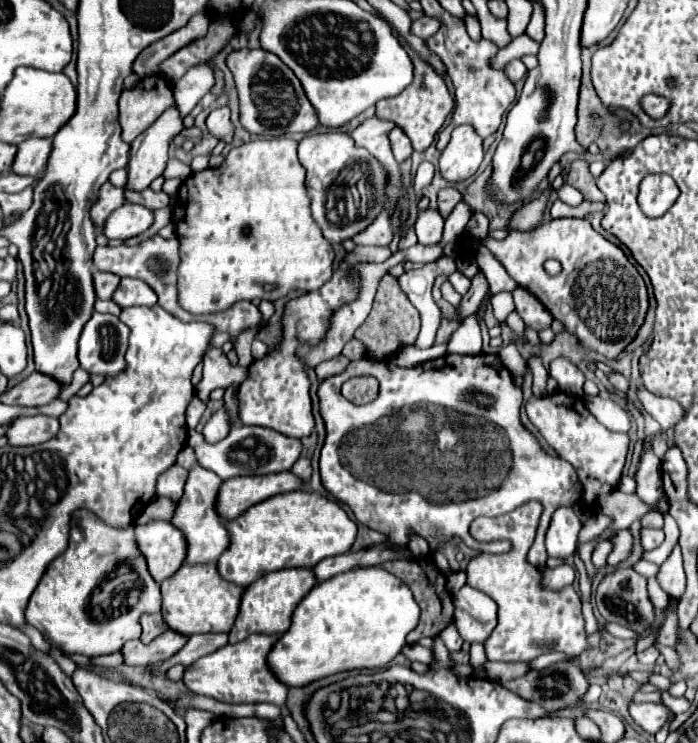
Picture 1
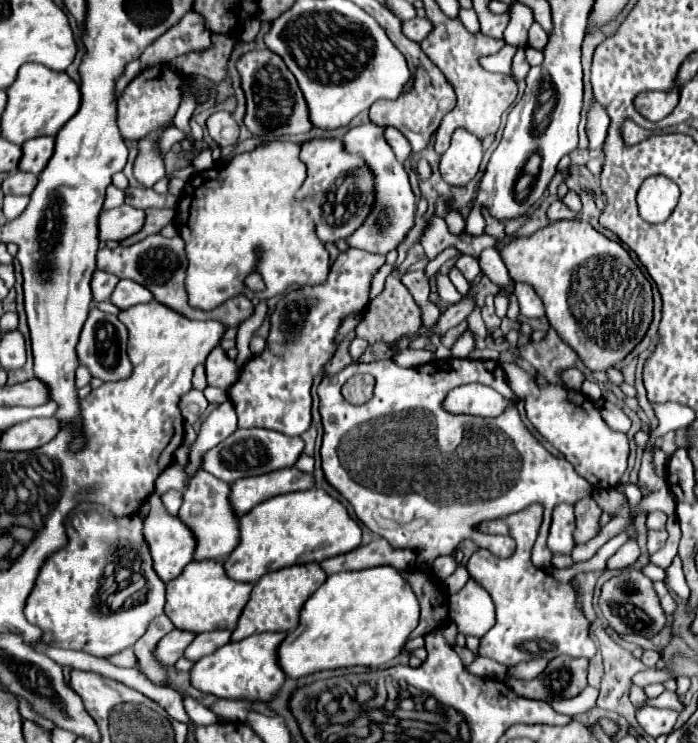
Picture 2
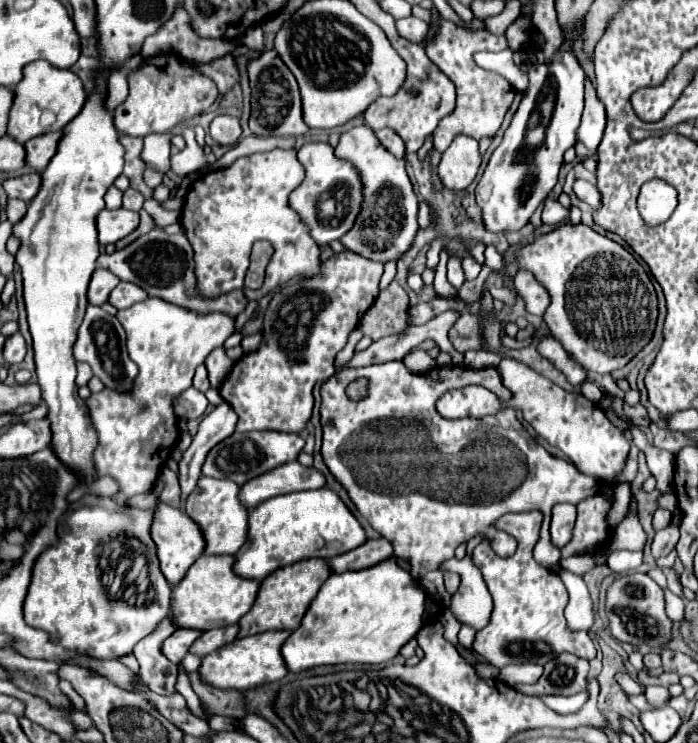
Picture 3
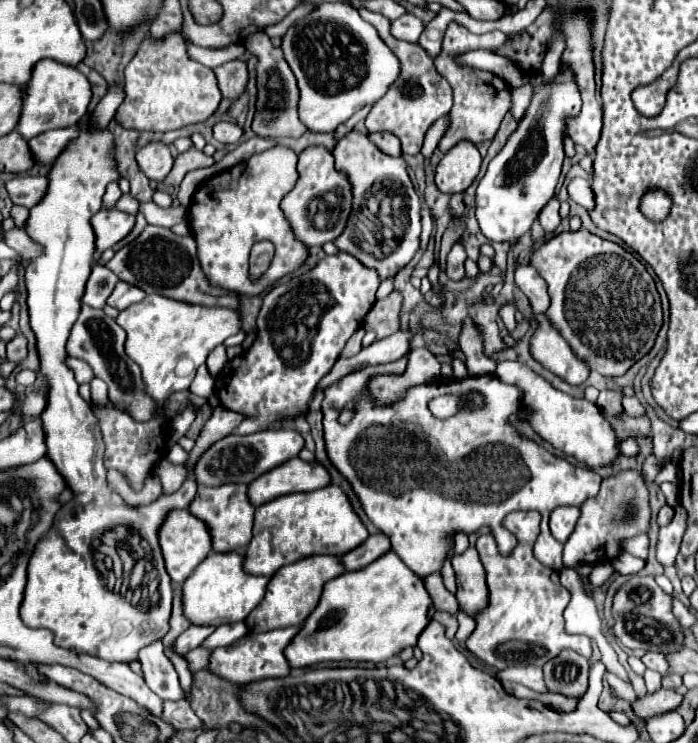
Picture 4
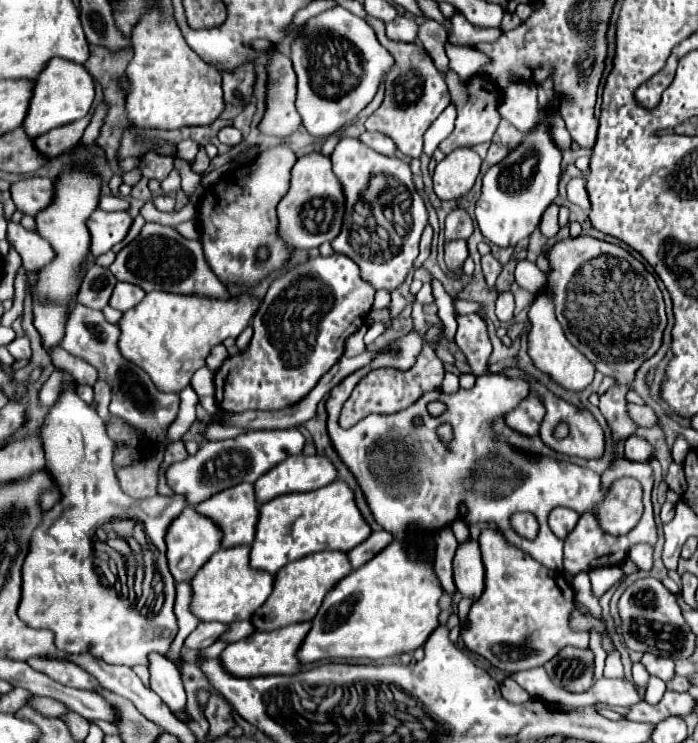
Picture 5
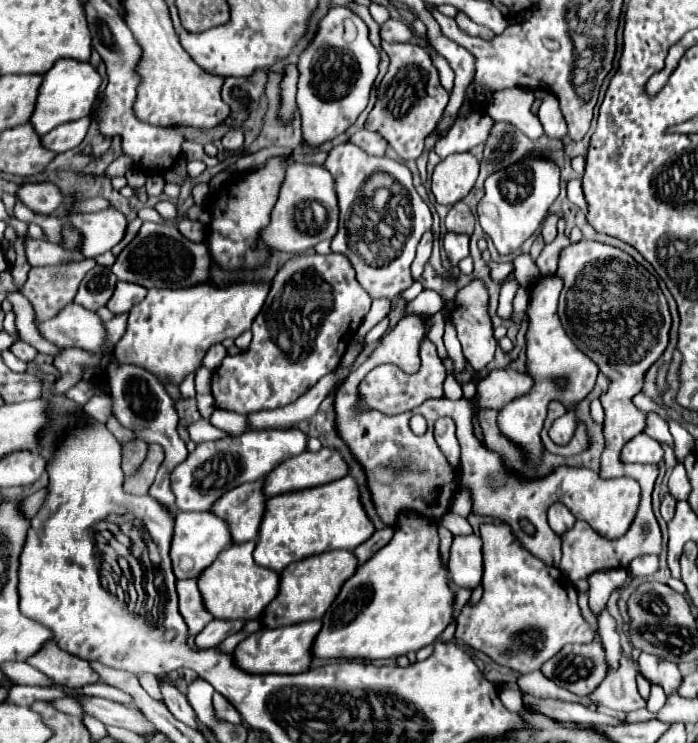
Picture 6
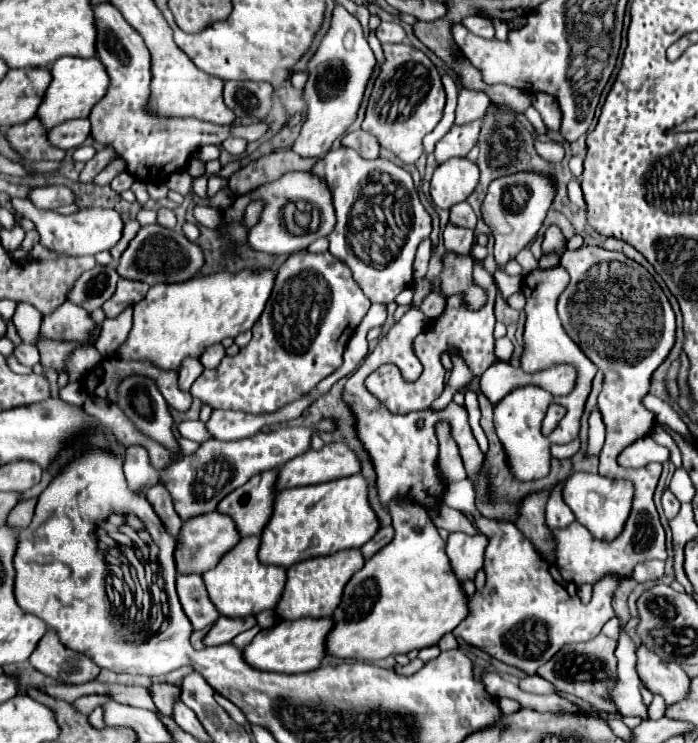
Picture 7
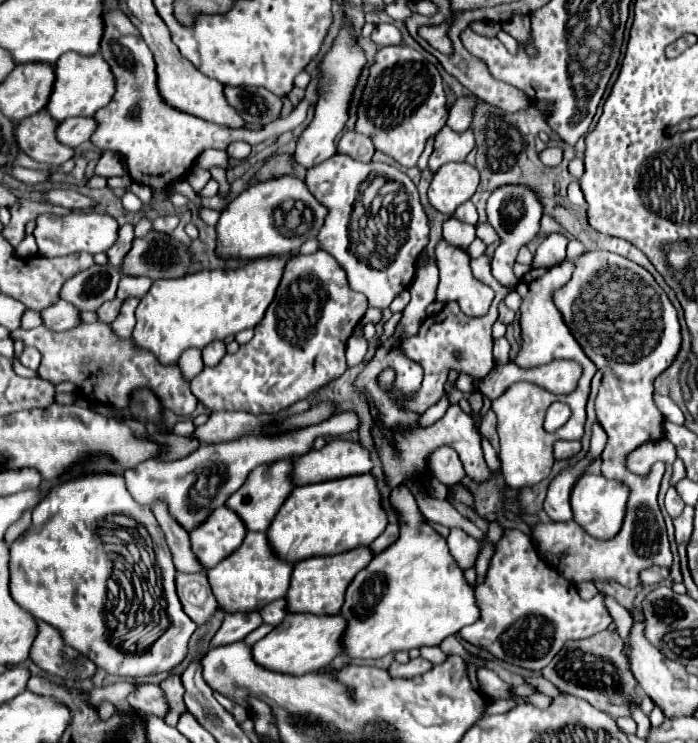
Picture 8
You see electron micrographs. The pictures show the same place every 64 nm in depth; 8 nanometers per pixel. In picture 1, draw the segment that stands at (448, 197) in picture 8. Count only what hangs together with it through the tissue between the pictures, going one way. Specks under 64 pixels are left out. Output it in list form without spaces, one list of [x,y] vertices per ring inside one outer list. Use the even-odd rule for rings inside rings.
[[[458,126],[440,156],[440,174],[448,182],[468,180],[482,164],[482,138],[472,126]]]

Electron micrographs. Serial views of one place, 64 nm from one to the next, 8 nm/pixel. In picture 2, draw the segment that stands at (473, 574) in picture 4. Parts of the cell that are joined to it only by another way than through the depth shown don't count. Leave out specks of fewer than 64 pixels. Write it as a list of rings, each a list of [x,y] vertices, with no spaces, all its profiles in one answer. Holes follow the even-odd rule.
[[[440,556],[433,562],[432,570],[439,579],[447,578],[451,575],[460,564],[458,564],[451,556]],[[468,578],[464,588],[448,598],[448,616],[464,636],[480,638],[494,624],[494,604],[482,586]]]

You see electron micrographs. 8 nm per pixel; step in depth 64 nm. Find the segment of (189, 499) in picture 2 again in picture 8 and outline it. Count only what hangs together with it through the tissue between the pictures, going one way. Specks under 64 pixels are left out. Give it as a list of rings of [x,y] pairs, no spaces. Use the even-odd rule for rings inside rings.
[[[282,458],[282,460],[276,460],[276,462],[270,462],[270,464],[262,464],[258,468],[254,468],[250,472],[250,476],[246,478],[244,486],[234,492],[226,506],[232,508],[246,524],[248,530],[256,530],[256,532],[266,532],[270,522],[274,520],[276,512],[280,510],[280,506],[284,504],[284,500],[290,496],[290,492],[296,488],[296,484],[292,482],[292,468],[294,468],[294,458]]]

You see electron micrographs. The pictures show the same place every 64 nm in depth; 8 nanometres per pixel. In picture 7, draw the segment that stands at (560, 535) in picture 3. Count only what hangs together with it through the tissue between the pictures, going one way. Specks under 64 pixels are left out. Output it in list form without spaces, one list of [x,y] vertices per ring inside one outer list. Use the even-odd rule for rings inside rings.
[[[560,484],[550,492],[548,502],[546,502],[546,524],[550,528],[566,528],[568,524],[574,522],[572,510],[566,506],[562,498],[562,488]]]

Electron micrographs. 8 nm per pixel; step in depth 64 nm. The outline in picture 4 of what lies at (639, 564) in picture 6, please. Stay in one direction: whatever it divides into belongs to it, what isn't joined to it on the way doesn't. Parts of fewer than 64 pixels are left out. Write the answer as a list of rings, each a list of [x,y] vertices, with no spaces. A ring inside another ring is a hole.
[[[636,536],[632,540],[628,540],[628,544],[624,544],[624,552],[642,558],[646,562],[648,558],[648,536]]]

